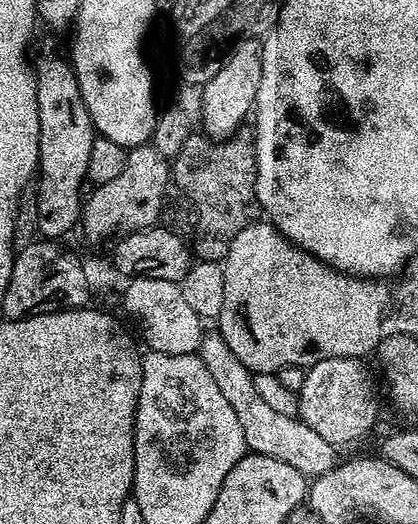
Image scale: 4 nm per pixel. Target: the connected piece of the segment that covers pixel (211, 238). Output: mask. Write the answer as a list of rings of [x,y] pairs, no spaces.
[[[195,132],[174,156],[179,160],[179,183],[198,202],[202,215],[197,249],[198,261],[201,262],[222,263],[229,252],[229,244],[233,244],[233,236],[237,236],[241,228],[256,221],[261,214],[255,180],[255,144],[250,137],[239,137],[227,136],[222,140],[212,140]]]

